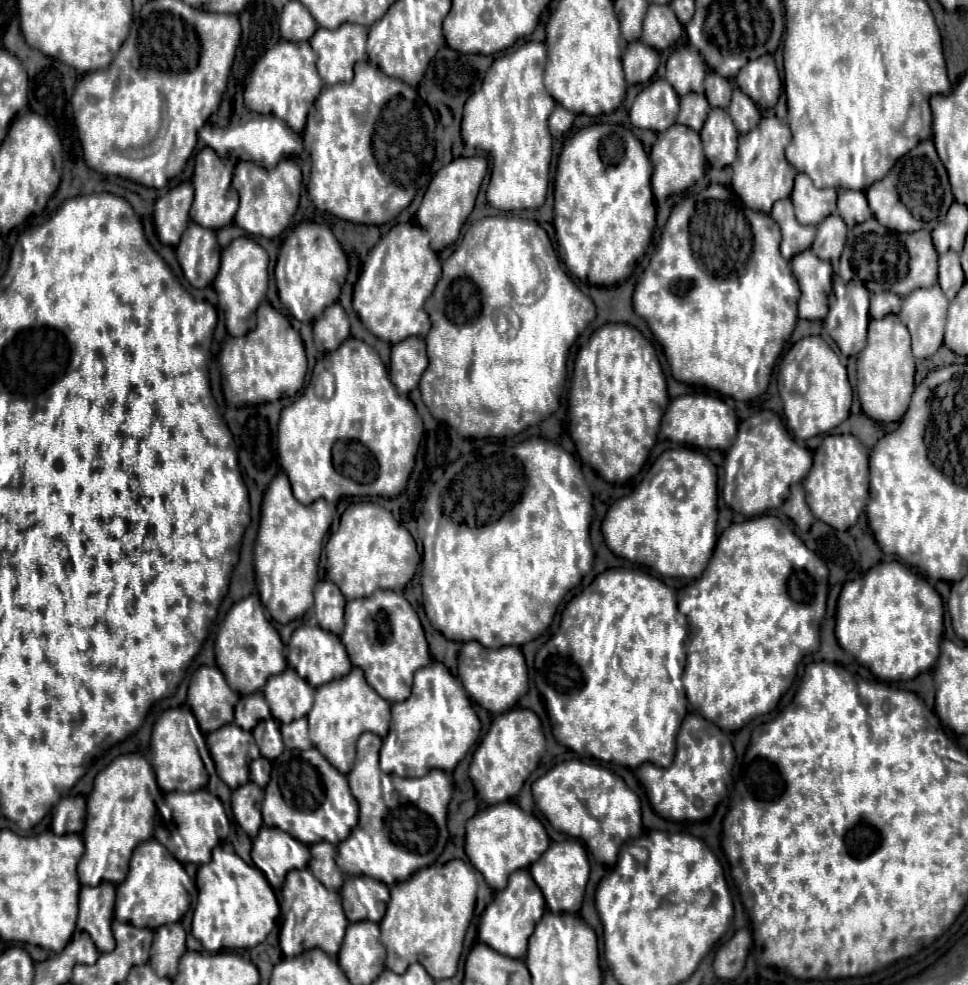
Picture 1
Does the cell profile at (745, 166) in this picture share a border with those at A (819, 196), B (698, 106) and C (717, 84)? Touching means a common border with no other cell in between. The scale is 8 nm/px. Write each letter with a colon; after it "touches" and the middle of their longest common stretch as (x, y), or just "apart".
A: touches (793, 185)
B: apart
C: apart

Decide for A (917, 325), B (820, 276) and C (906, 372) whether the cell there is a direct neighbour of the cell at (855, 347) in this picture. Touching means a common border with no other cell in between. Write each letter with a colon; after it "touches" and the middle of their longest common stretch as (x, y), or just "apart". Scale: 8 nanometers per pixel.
A: apart
B: touches (830, 298)
C: touches (864, 341)

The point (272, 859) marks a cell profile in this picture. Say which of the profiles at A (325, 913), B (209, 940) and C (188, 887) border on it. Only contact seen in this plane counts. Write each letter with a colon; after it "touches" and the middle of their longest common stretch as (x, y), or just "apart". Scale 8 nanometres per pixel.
A: touches (287, 873)
B: touches (265, 877)
C: apart

